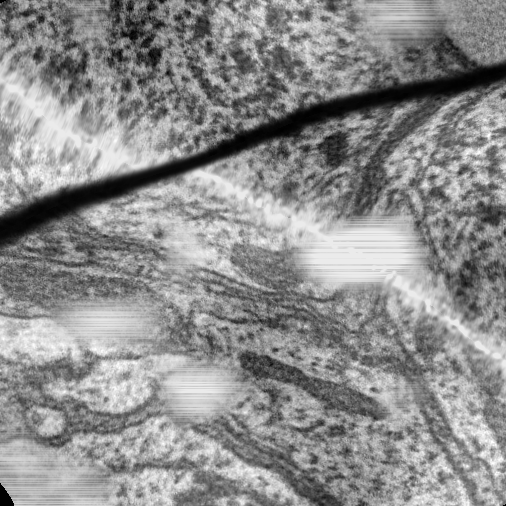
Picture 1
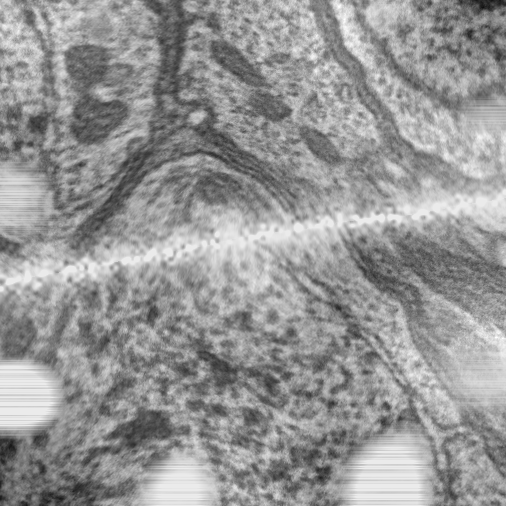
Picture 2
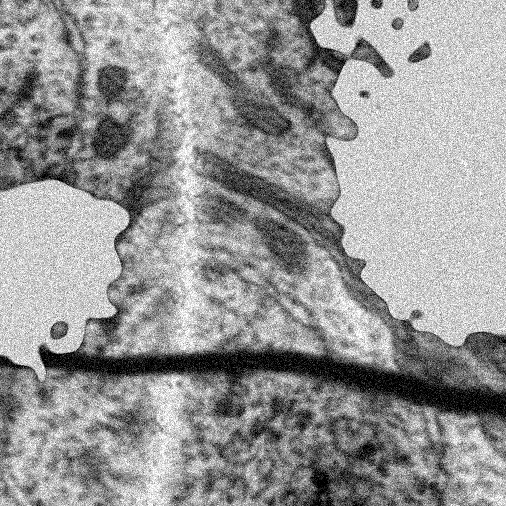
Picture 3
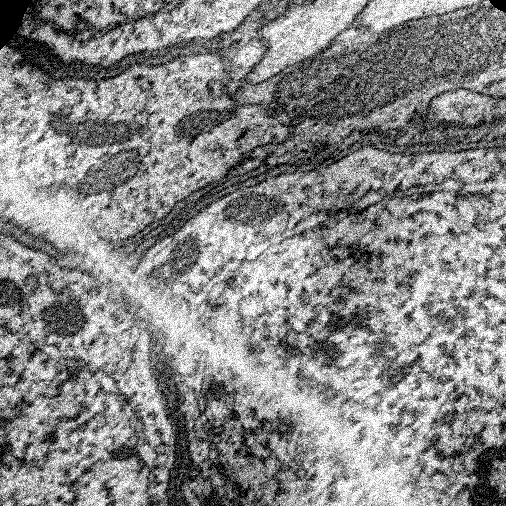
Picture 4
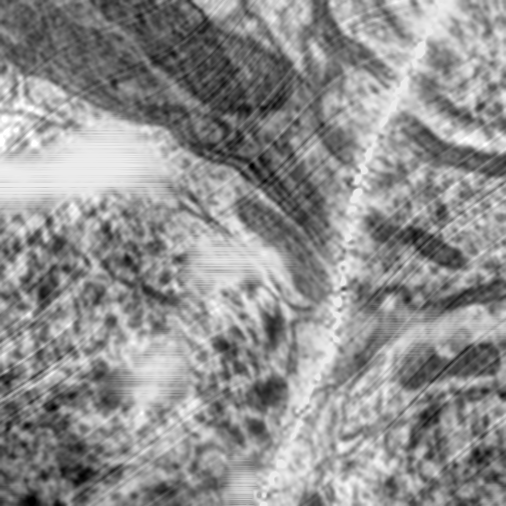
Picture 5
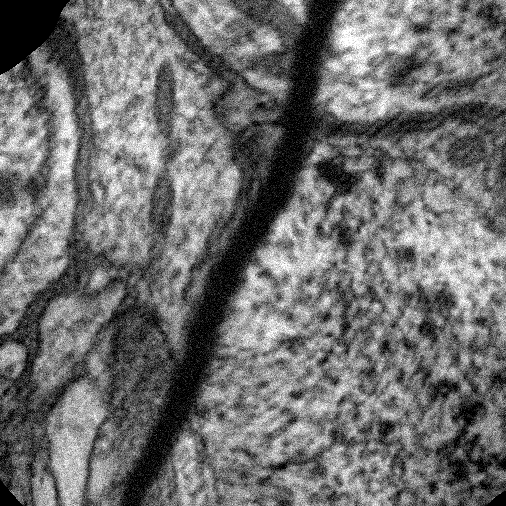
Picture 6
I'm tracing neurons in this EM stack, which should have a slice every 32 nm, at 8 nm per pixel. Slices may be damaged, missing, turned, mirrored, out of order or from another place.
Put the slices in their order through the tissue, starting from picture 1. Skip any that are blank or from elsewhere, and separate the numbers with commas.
1, 6, 5, 2, 3, 4

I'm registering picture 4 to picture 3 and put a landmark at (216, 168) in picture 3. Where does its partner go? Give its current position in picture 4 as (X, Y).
(153, 231)

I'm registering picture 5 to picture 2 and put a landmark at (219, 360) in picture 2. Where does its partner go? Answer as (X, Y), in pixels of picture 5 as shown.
(154, 290)

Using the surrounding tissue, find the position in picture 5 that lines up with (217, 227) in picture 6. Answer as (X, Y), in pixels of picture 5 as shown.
(323, 205)

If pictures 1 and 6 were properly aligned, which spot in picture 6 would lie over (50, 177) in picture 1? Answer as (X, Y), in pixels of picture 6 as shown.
(256, 505)

